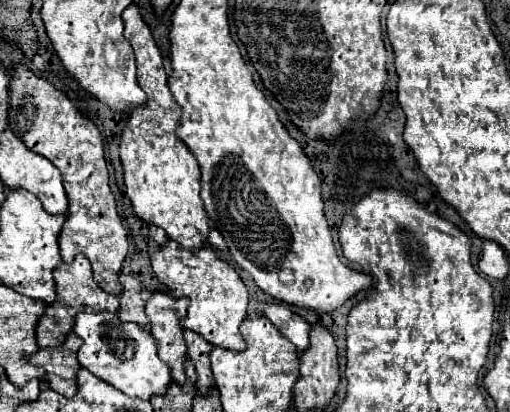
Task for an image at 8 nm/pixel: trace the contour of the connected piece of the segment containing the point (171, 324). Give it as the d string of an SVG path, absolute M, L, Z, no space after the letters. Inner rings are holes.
M155 291L147 299L147 317L151 321L151 333L157 339L157 349L161 361L171 367L171 377L175 383L183 385L187 381L183 359L187 357L187 345L181 333L181 317L187 313L189 299L173 297L165 291Z

